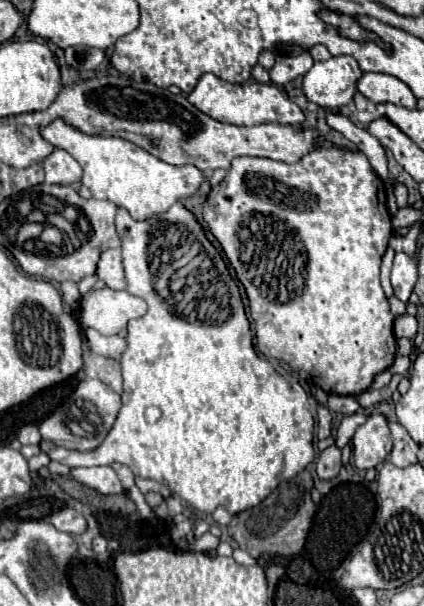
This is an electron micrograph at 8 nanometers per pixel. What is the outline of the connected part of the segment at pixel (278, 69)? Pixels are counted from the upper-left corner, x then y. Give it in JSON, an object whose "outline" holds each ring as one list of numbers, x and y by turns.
{"outline":[[301,52,297,56,279,54,269,76,271,76,271,82,275,84,287,84,297,76,303,76,311,66,313,66,313,58,309,52]]}

